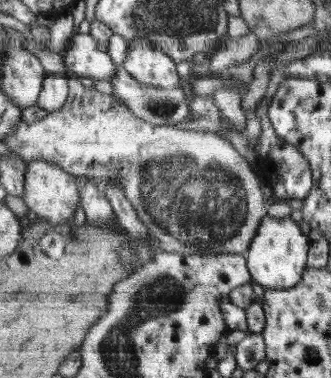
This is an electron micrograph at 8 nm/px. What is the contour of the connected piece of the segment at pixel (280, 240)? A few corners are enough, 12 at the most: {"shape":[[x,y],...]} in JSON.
{"shape":[[267,216],[246,258],[251,282],[289,289],[306,269],[308,236]]}

